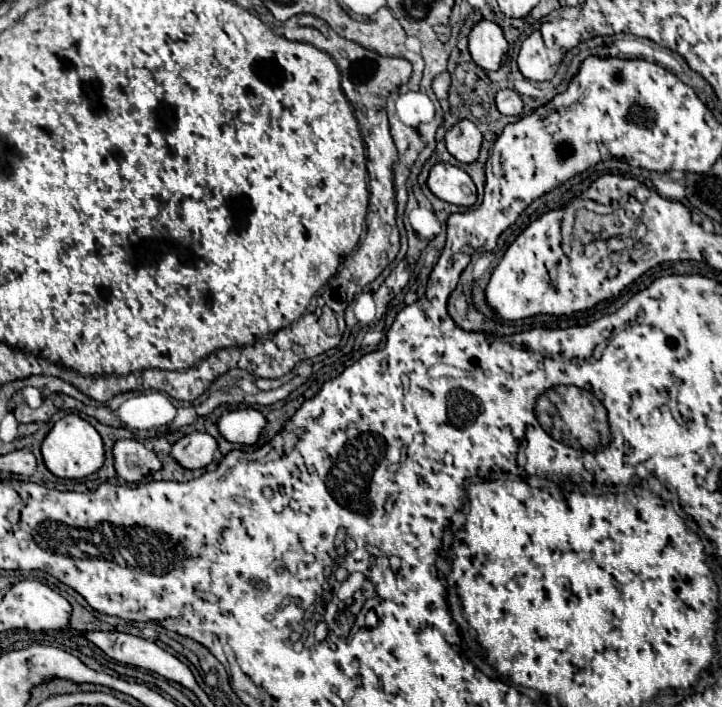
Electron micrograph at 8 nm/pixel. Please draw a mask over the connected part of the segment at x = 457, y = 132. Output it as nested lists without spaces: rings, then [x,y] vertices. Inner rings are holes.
[[[468,119],[458,121],[446,133],[446,147],[448,147],[450,155],[454,155],[460,163],[472,163],[472,161],[476,161],[480,145],[482,145],[482,133]]]

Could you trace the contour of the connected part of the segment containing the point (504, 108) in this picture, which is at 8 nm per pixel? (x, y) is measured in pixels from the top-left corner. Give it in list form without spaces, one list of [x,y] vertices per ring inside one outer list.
[[[500,89],[496,93],[496,107],[502,115],[520,115],[522,113],[522,99],[512,89]]]

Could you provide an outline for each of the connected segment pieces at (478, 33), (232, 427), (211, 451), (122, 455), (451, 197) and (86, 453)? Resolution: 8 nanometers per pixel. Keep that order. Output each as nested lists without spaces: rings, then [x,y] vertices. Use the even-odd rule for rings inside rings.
[[[482,19],[472,27],[468,35],[468,51],[478,67],[486,71],[496,71],[506,57],[508,41],[494,21]]]
[[[234,409],[226,411],[218,419],[218,431],[222,437],[230,443],[238,445],[254,445],[260,437],[260,431],[264,429],[266,419],[256,409]]]
[[[190,433],[182,437],[178,443],[172,445],[170,455],[190,471],[202,469],[214,461],[214,455],[218,451],[218,443],[208,433]]]
[[[134,439],[116,441],[112,453],[114,453],[116,473],[128,483],[138,483],[162,467],[154,451],[146,449],[142,443]]]
[[[436,163],[428,175],[430,191],[452,205],[470,207],[476,203],[476,185],[468,173],[450,163]]]
[[[66,415],[56,421],[42,441],[42,459],[46,469],[62,479],[82,479],[98,471],[104,463],[104,445],[98,431],[78,415]]]

